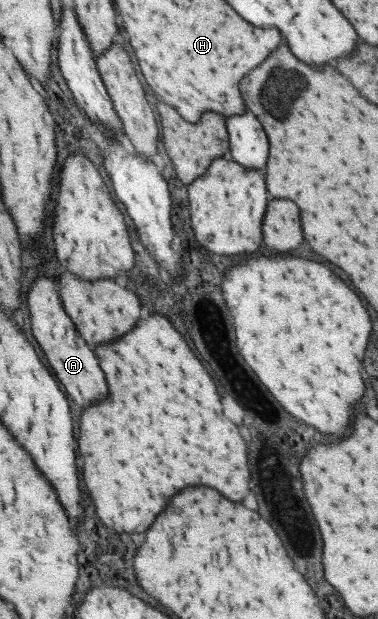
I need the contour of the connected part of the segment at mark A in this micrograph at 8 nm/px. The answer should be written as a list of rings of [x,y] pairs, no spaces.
[[[36,278],[27,292],[27,308],[30,316],[30,330],[39,350],[46,358],[45,364],[52,375],[64,386],[65,394],[78,406],[84,408],[106,396],[104,376],[96,364],[94,354],[88,350],[74,328],[74,323],[62,308],[56,282],[48,278]]]

